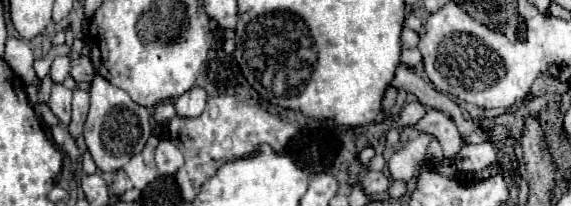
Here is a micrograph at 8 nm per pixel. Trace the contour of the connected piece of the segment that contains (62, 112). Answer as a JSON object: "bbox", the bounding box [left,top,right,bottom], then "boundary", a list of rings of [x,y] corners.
{"bbox":[48,84,72,126],"boundary":[[[52,84],[48,106],[60,118],[60,124],[66,126],[70,122],[70,112],[72,112],[72,90],[64,88],[62,84]]]}

